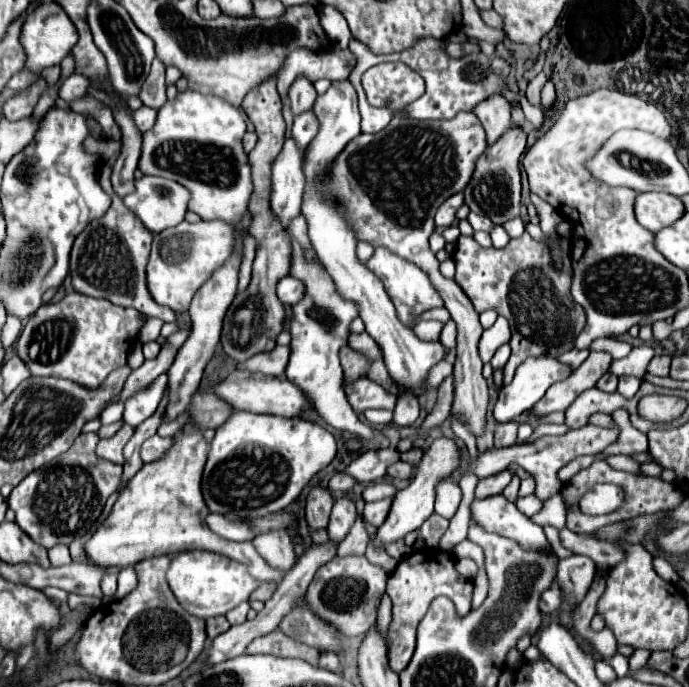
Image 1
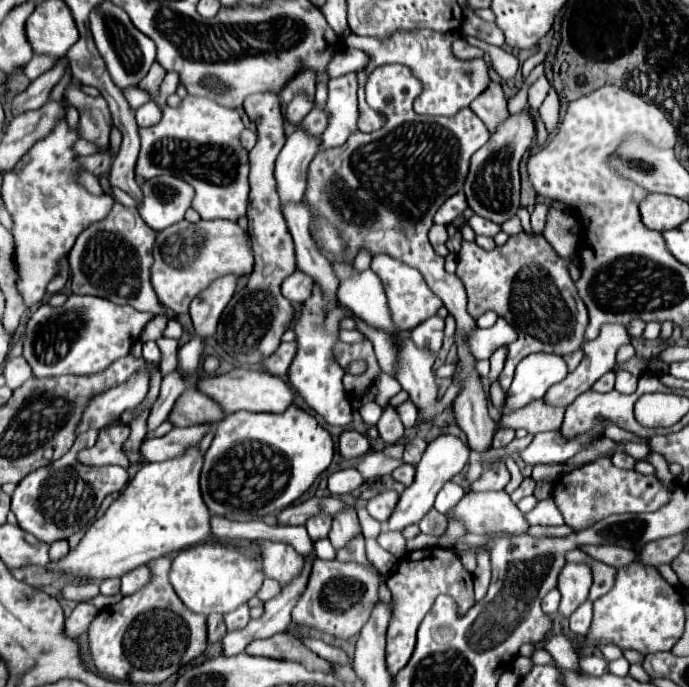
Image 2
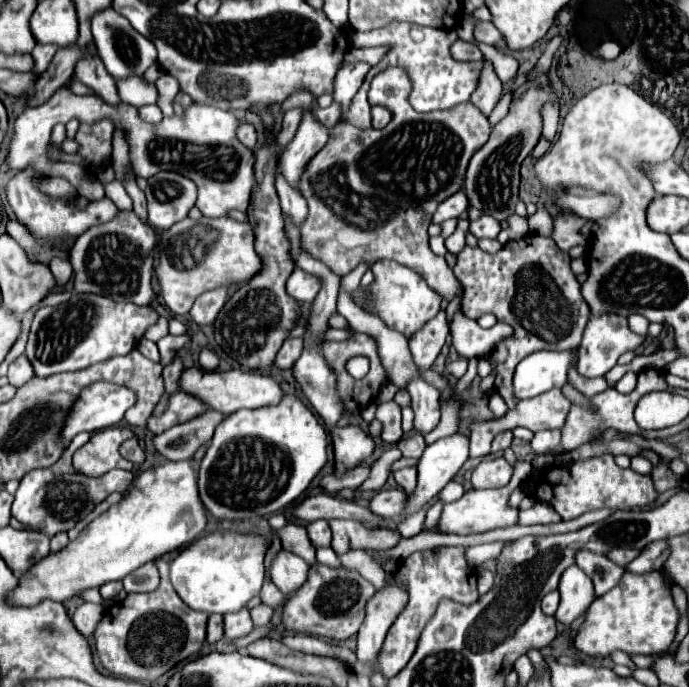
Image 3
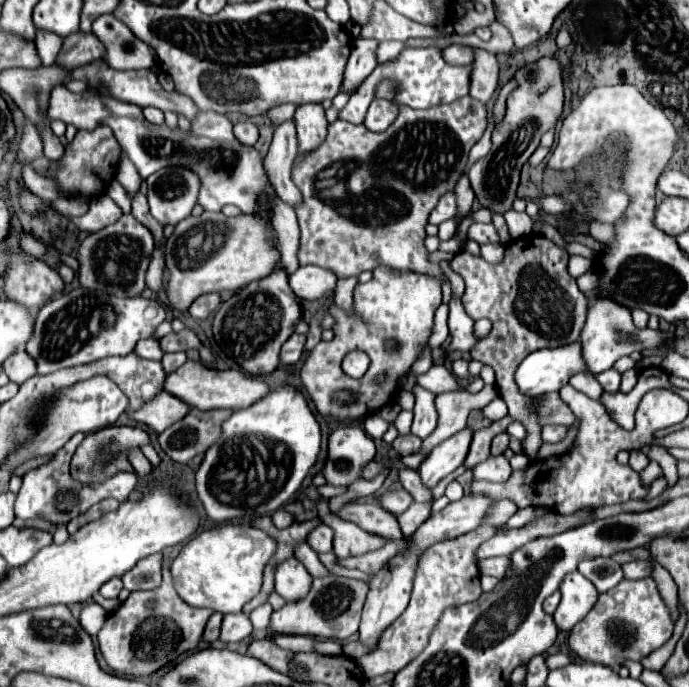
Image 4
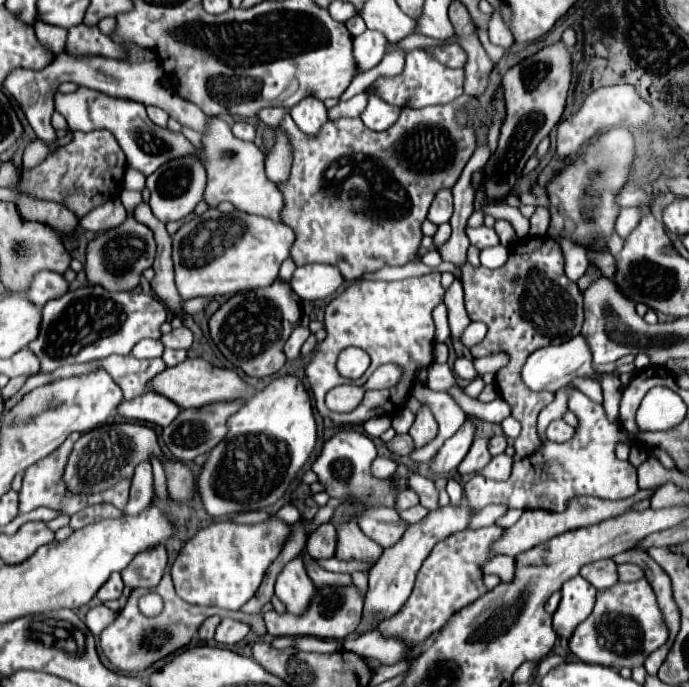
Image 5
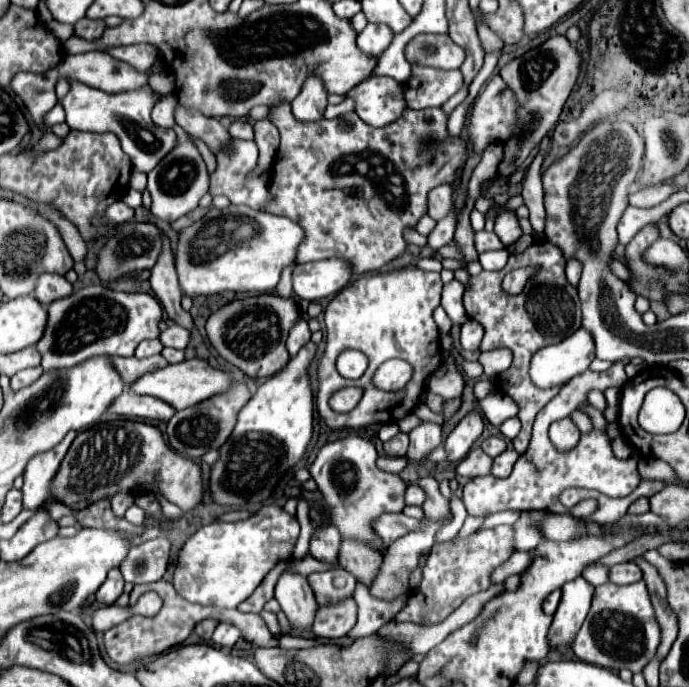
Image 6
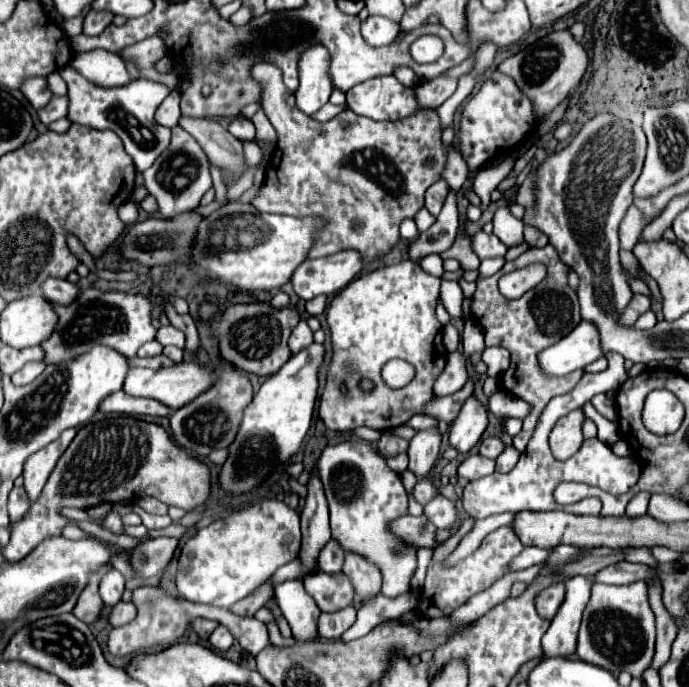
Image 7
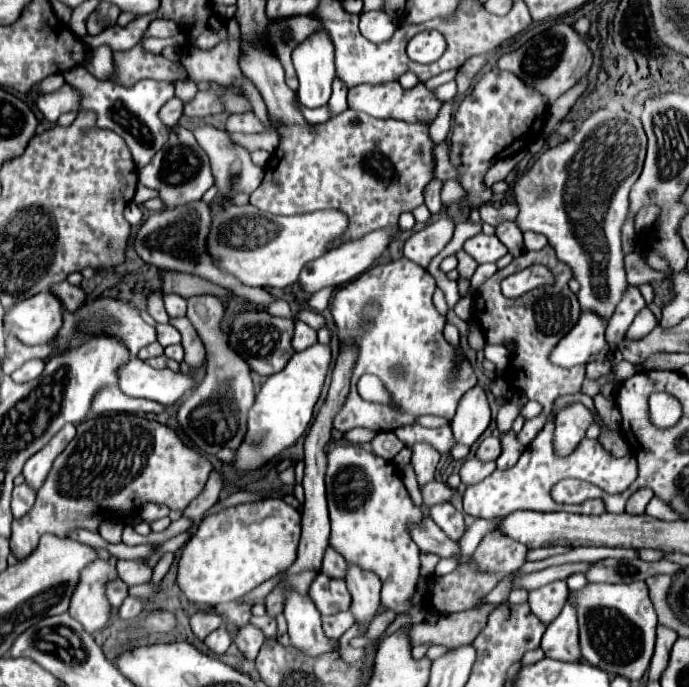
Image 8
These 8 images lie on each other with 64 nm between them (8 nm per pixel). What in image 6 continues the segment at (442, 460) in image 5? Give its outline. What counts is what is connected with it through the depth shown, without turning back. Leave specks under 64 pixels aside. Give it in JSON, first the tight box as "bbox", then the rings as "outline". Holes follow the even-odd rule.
{"bbox":[444,410,484,462],"outline":[[[470,410],[456,426],[454,430],[448,434],[444,448],[448,452],[448,462],[454,460],[462,460],[470,448],[476,444],[476,440],[480,438],[484,430],[484,418],[478,410]]]}

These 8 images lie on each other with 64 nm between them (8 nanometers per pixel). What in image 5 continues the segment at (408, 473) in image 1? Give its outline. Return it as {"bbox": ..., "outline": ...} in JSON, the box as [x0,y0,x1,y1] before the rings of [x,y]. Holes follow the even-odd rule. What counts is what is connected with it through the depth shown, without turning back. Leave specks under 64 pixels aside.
{"bbox":[408,472,440,512],"outline":[[[412,472],[408,482],[410,482],[410,488],[414,488],[414,490],[418,492],[420,504],[422,504],[424,508],[428,508],[430,512],[434,512],[434,510],[440,508],[440,506],[438,506],[438,490],[436,490],[432,478],[426,478],[426,476],[418,474],[418,472]]]}

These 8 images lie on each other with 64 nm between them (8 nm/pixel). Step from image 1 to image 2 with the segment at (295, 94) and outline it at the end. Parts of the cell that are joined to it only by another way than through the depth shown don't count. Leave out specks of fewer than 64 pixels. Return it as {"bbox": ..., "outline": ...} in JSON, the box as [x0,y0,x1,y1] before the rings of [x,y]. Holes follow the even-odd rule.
{"bbox":[286,94,312,126],"outline":[[[300,94],[300,96],[296,96],[290,104],[288,104],[288,108],[286,108],[286,122],[290,122],[292,126],[298,126],[302,120],[304,120],[304,116],[312,110],[312,102],[304,96],[304,94]]]}

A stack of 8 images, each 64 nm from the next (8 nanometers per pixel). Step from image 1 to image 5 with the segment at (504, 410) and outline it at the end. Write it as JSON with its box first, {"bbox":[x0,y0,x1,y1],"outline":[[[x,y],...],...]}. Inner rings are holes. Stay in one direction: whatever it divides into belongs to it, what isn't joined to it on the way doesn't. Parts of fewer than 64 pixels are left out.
{"bbox":[522,334,622,423],"outline":[[[578,334],[578,336],[574,336],[572,340],[568,340],[564,344],[536,350],[524,364],[522,380],[528,384],[528,388],[534,388],[536,392],[540,392],[540,390],[556,392],[562,386],[566,386],[572,378],[593,377],[595,374],[597,372],[592,366],[592,352],[588,348],[588,342],[582,334]],[[601,374],[600,380],[603,393],[603,406],[608,420],[612,423],[619,418],[619,402],[622,394],[622,384],[618,377]]]}

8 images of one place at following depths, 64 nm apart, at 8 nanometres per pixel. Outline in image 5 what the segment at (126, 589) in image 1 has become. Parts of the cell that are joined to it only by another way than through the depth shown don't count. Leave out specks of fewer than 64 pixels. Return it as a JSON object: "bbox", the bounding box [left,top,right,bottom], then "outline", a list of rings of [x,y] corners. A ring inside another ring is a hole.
{"bbox":[122,544,168,588],"outline":[[[156,544],[154,548],[138,552],[132,558],[132,562],[122,570],[122,580],[130,588],[138,588],[138,586],[152,588],[160,582],[166,562],[168,562],[166,546]]]}

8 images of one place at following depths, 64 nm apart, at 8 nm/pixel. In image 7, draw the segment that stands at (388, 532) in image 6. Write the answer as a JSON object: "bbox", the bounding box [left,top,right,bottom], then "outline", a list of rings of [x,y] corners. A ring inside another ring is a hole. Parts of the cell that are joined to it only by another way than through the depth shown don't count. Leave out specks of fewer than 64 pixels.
{"bbox":[392,516,442,548],"outline":[[[402,516],[392,522],[392,532],[402,536],[416,548],[438,548],[442,542],[436,538],[436,526],[426,516]]]}

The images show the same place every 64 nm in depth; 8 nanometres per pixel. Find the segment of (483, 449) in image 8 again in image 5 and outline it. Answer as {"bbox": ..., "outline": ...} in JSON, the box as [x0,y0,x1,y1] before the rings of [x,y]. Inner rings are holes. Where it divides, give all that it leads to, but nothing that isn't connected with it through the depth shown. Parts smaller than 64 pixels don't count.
{"bbox":[488,436,506,456],"outline":[[[494,436],[494,438],[490,438],[490,442],[488,442],[488,452],[490,452],[492,456],[502,454],[504,450],[506,450],[506,436]]]}

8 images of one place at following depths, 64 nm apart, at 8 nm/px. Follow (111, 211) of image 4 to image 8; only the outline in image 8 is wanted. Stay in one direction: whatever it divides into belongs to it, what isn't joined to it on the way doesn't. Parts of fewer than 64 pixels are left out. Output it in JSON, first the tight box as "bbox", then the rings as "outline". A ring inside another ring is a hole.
{"bbox":[124,202,142,226],"outline":[[[134,202],[128,204],[124,216],[126,216],[126,220],[128,220],[132,226],[140,226],[140,222],[142,222],[142,212],[140,212],[140,208],[138,208]]]}

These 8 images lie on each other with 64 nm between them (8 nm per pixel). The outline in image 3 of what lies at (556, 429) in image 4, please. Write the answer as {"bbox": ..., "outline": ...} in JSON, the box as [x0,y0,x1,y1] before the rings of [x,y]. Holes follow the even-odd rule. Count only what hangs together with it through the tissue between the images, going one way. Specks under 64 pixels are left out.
{"bbox":[532,430,560,454],"outline":[[[542,430],[534,434],[532,450],[534,454],[540,454],[550,448],[558,448],[558,444],[560,444],[560,430]]]}

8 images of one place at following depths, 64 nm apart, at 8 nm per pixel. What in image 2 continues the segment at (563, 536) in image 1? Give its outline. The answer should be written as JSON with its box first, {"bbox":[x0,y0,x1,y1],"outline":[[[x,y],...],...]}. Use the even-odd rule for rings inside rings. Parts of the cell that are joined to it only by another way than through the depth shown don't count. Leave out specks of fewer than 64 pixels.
{"bbox":[582,546,636,568],"outline":[[[588,546],[582,550],[588,552],[592,558],[606,562],[614,568],[628,566],[636,558],[636,550],[628,550],[628,548],[620,548],[620,546]]]}

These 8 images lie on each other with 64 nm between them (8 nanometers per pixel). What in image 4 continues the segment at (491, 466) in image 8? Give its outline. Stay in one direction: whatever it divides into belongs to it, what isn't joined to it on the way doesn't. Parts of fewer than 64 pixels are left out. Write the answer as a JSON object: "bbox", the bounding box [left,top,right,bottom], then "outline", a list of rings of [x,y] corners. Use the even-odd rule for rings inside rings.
{"bbox":[464,415,514,470],"outline":[[[507,415],[502,420],[493,422],[484,430],[476,430],[474,432],[474,438],[472,438],[472,444],[470,444],[470,452],[468,452],[466,460],[464,460],[466,470],[472,470],[476,464],[480,464],[482,460],[486,460],[490,456],[490,442],[492,442],[492,438],[496,434],[500,434],[500,432],[506,432],[508,424],[513,421],[514,419]]]}

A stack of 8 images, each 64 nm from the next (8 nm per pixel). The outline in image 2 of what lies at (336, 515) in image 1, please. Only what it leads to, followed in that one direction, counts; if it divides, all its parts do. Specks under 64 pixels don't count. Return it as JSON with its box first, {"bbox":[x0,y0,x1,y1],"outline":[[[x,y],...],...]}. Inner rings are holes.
{"bbox":[330,508,362,550],"outline":[[[348,508],[348,512],[340,512],[340,516],[336,516],[332,520],[332,530],[330,530],[330,542],[336,550],[344,548],[350,540],[354,540],[356,536],[362,536],[362,528],[358,524],[358,516],[354,508]]]}

